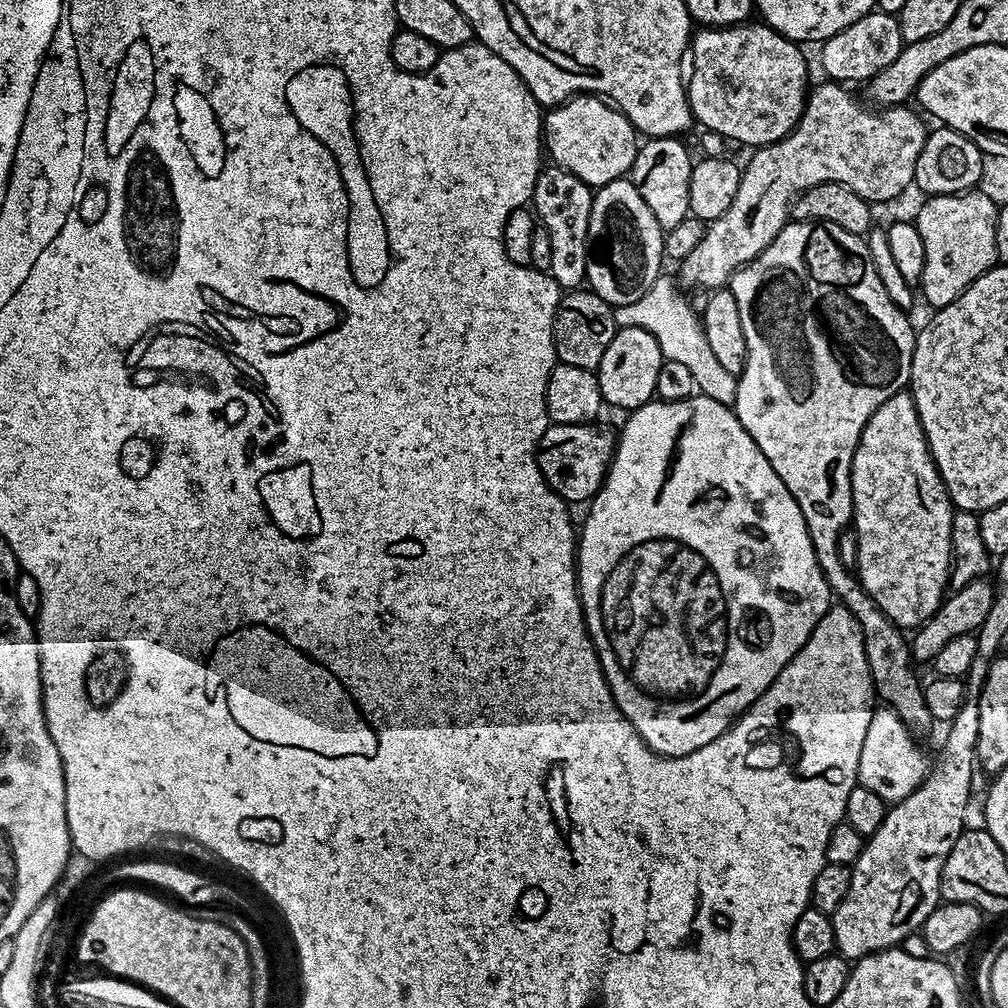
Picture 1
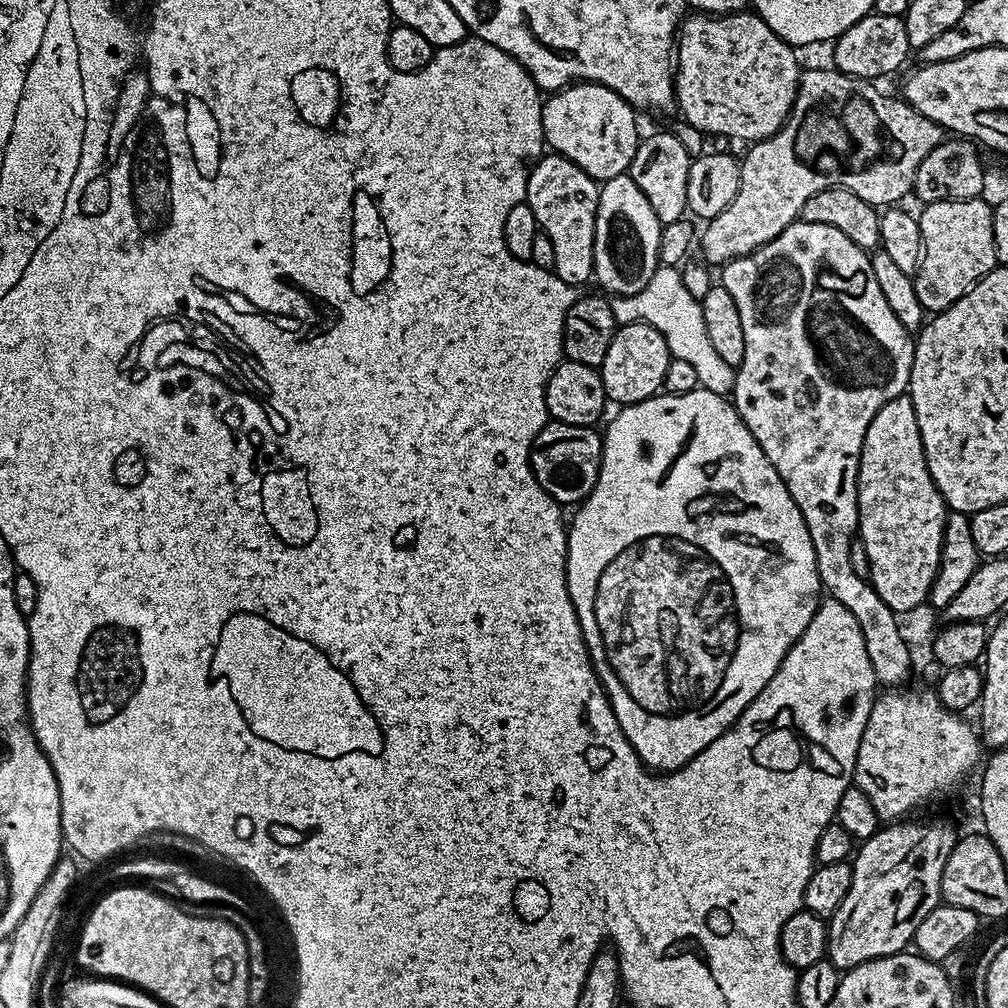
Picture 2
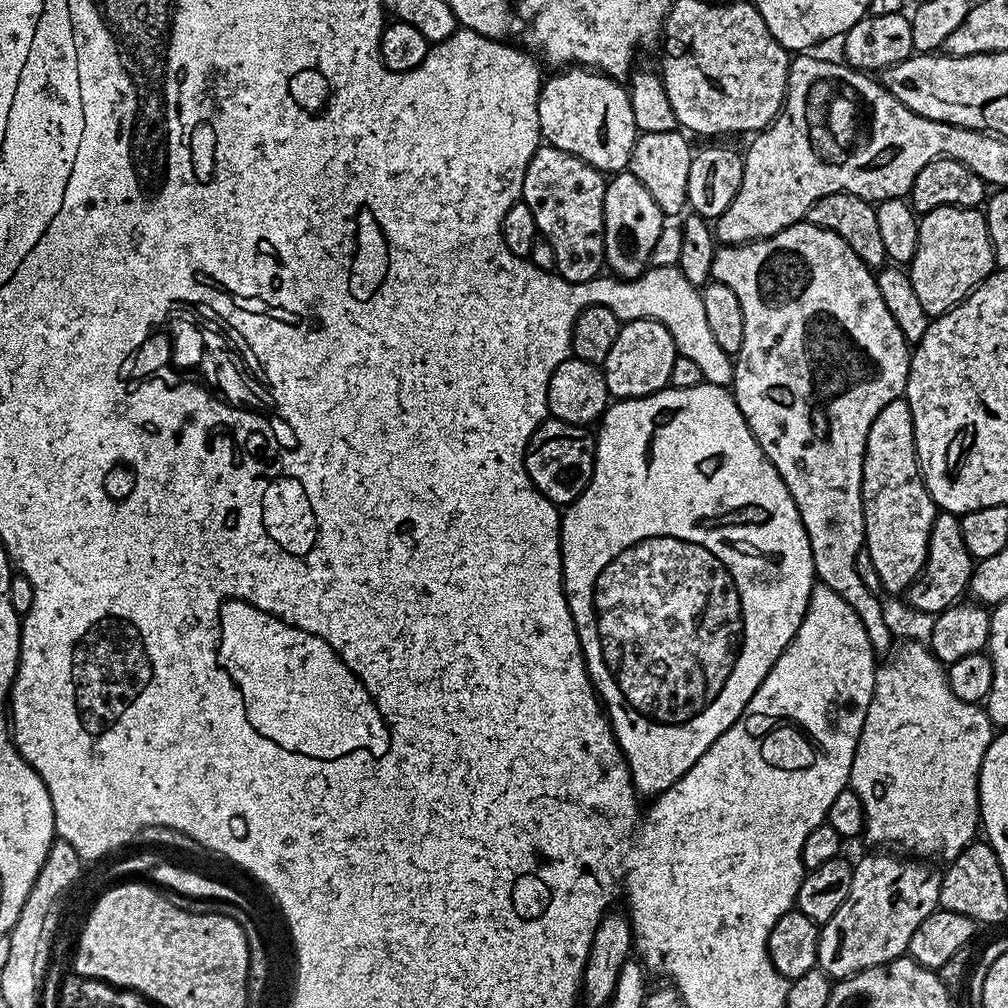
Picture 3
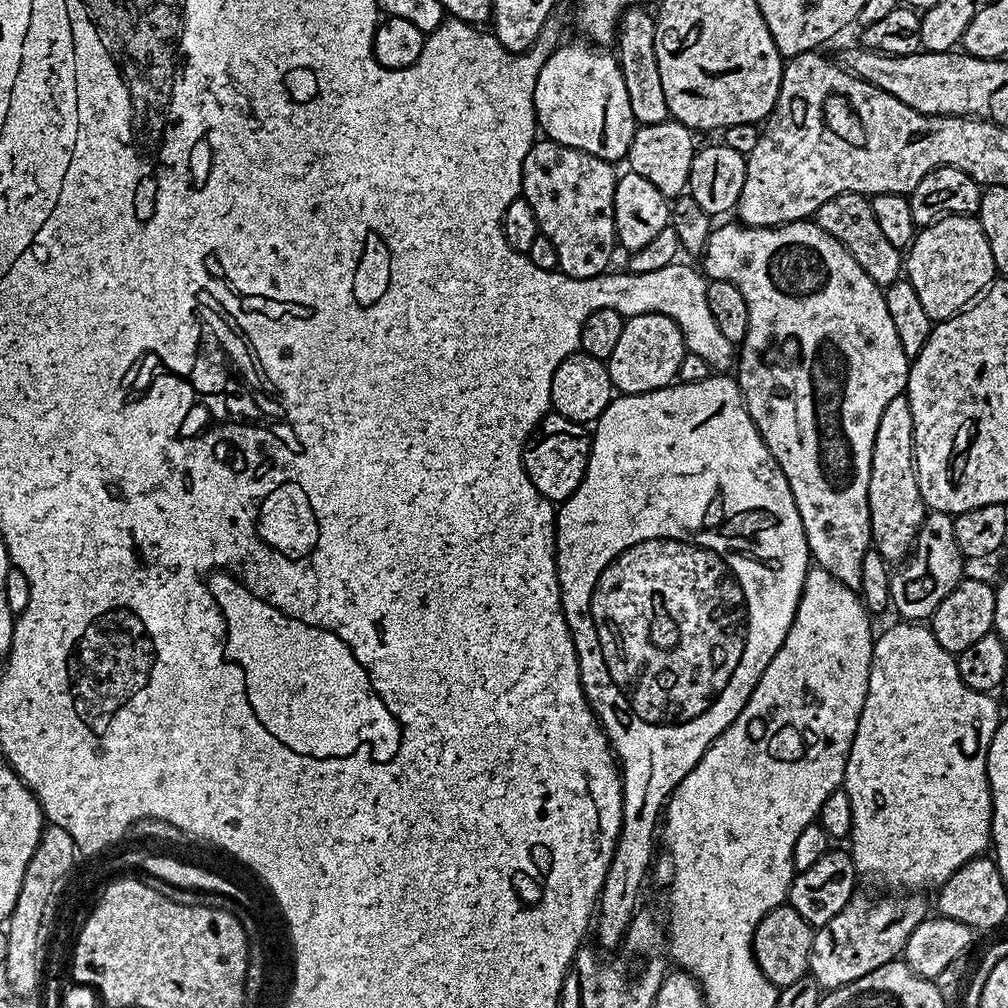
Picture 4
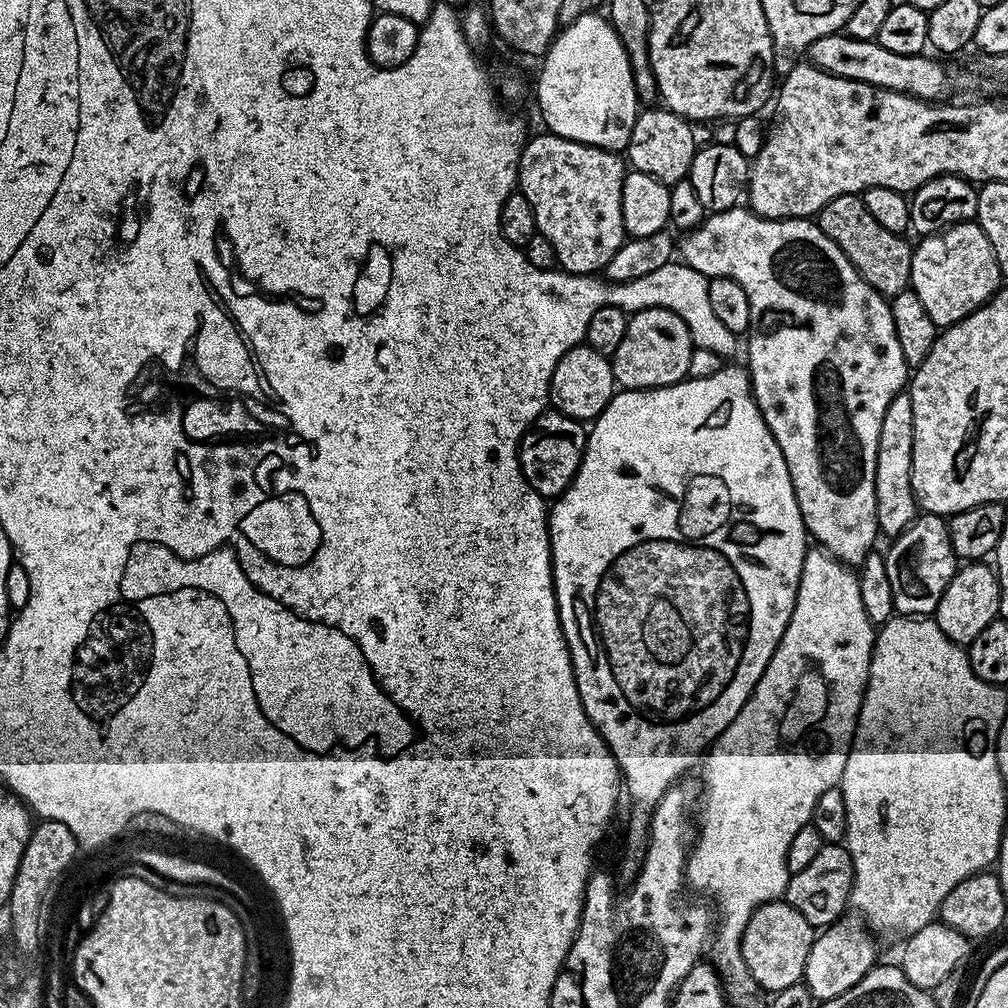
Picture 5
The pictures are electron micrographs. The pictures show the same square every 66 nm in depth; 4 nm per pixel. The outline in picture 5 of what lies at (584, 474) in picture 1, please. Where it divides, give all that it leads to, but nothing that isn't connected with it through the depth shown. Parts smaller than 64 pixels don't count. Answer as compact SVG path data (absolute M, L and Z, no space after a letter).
M555 410L545 411L525 432L520 443L520 468L536 493L552 500L568 488L584 460L587 433L581 421L570 419Z

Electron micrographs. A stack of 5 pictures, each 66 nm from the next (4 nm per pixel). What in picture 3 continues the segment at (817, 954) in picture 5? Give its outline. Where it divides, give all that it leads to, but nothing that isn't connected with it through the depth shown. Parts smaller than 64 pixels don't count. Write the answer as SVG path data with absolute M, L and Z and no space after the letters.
M876 850L876 853L855 861L846 901L842 902L834 917L821 927L817 965L834 980L853 976L862 969L873 968L905 955L914 931L918 930L918 926L930 913L937 911L940 902L941 869L920 858L900 858L884 852L887 851Z

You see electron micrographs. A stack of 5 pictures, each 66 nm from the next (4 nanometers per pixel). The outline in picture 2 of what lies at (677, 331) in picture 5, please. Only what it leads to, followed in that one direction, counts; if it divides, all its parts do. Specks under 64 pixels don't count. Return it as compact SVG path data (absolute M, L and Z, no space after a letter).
M622 324L617 327L614 338L610 342L610 350L606 350L606 358L600 363L598 369L602 378L605 397L612 400L616 406L627 406L648 400L651 396L657 395L664 387L666 378L666 366L672 361L670 350L666 346L666 338L652 324Z

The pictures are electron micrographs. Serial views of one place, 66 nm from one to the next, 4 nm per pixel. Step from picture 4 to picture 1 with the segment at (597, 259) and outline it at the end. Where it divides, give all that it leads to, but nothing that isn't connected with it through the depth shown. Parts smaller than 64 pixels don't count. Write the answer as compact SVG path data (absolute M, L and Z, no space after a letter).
M548 166L541 171L536 179L536 185L532 191L531 207L538 217L539 223L550 234L550 266L551 276L560 283L561 289L576 290L585 283L586 262L588 261L588 231L590 230L590 210L594 190L582 178L570 174L564 168Z

